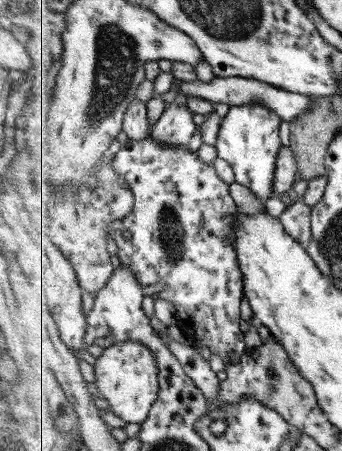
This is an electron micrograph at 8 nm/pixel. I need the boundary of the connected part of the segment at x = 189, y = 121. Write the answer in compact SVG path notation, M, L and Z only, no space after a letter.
M183 104L169 105L153 125L150 138L157 139L162 144L187 146L198 129L193 113L193 110L185 109Z

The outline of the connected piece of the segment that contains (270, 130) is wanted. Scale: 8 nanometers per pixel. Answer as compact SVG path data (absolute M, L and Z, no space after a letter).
M262 102L256 104L244 104L243 106L232 106L224 117L220 128L216 147L218 157L226 160L233 168L235 181L248 186L263 201L274 196L274 180L276 177L276 165L278 156L282 150L281 138L279 138L279 126L282 118L270 107Z

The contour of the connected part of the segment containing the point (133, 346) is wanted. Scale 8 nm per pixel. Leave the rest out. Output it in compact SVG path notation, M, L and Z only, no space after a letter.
M139 341L115 343L104 350L96 360L93 390L105 398L110 410L127 423L143 424L149 417L154 402L158 401L160 391L159 358L151 347Z

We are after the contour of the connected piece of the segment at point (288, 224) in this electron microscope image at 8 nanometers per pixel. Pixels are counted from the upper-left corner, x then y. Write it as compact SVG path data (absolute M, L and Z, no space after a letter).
M304 198L289 205L279 216L285 225L287 232L292 234L305 248L313 242L312 231L312 206L309 206Z

